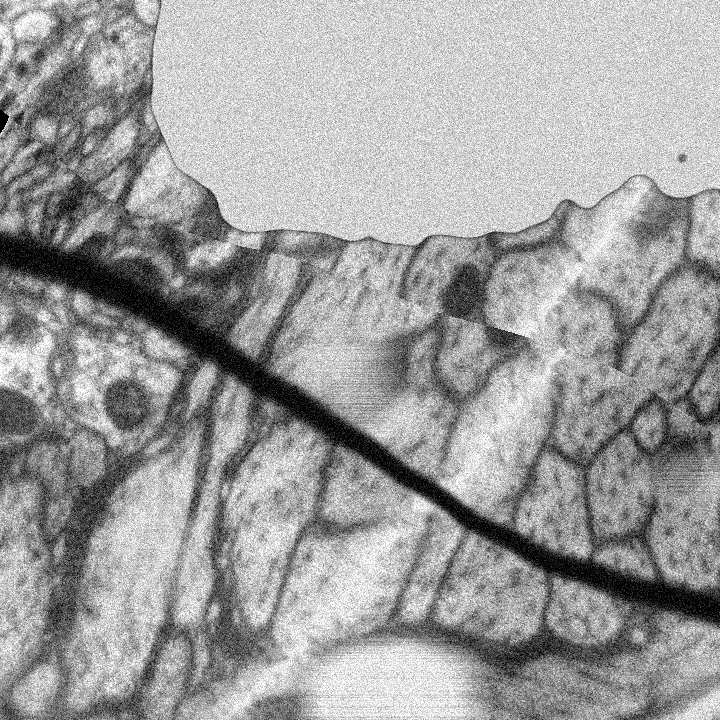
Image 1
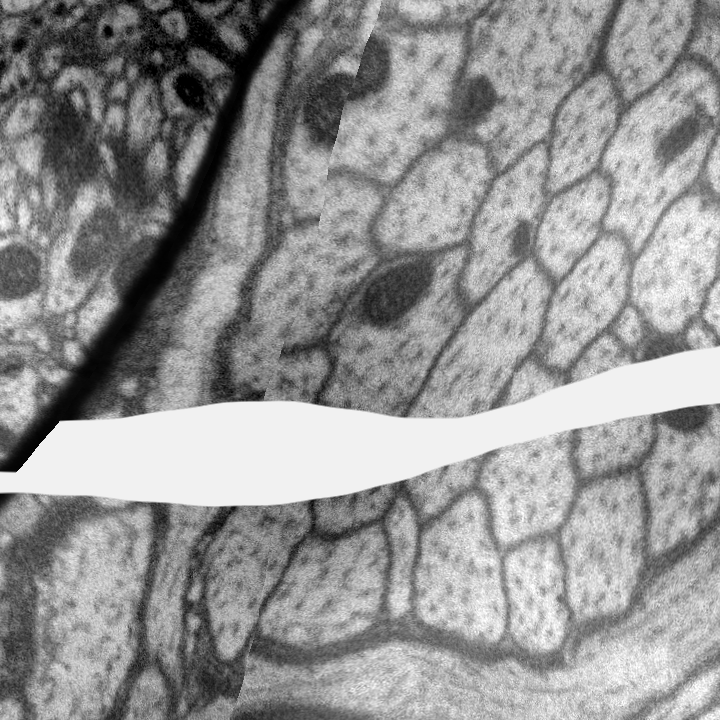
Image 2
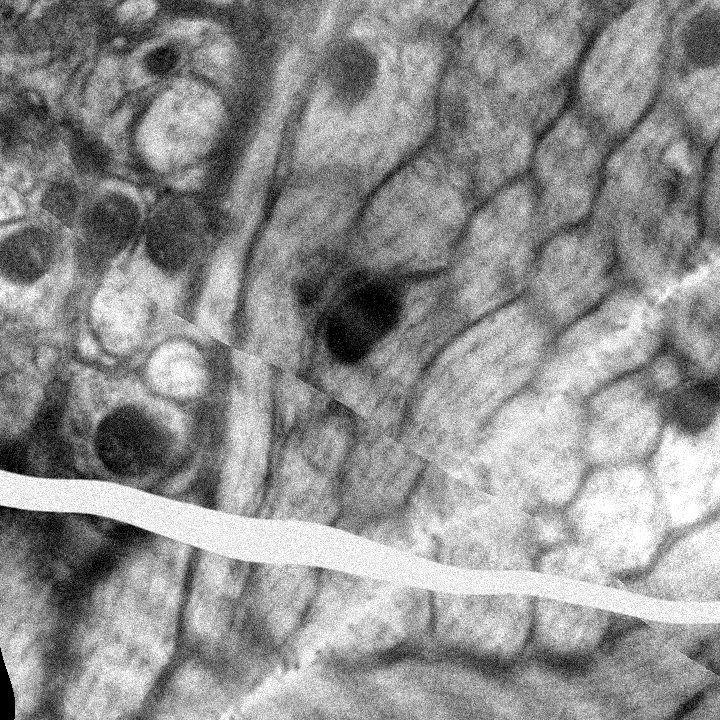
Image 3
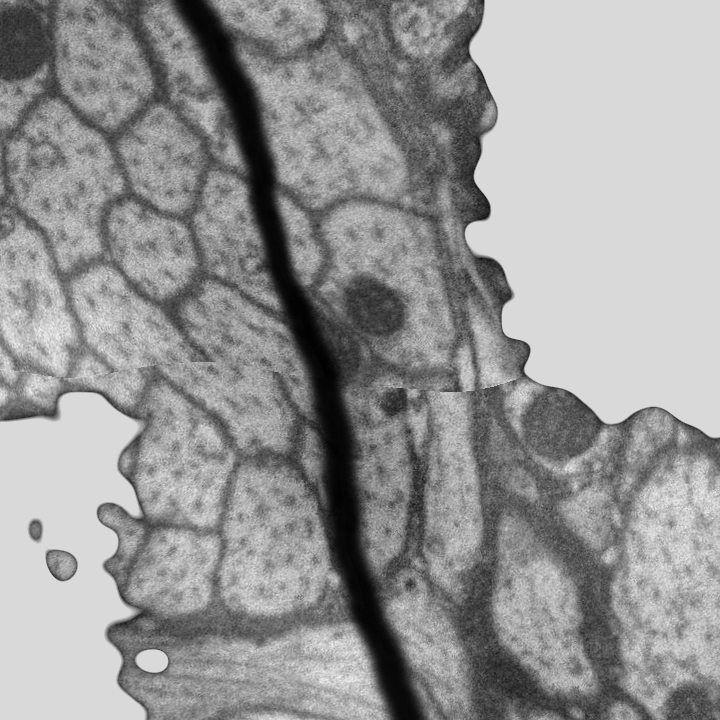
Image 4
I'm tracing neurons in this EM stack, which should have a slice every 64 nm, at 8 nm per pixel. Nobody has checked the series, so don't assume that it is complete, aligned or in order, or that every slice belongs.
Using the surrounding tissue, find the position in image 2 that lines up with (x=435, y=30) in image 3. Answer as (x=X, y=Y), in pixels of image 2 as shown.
(x=462, y=12)

